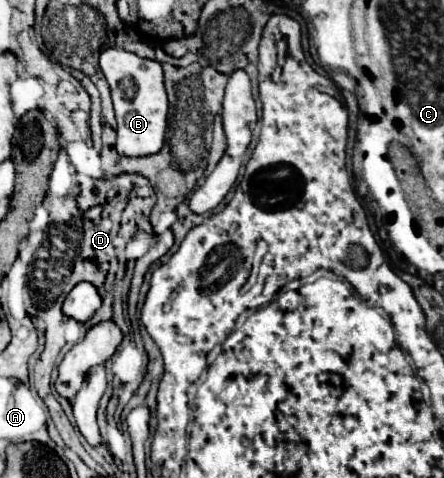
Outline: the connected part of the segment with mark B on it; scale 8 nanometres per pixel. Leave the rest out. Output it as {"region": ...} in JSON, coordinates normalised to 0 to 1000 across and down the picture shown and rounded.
{"region":[[[243,100],[225,113],[225,146],[234,151],[252,188],[252,213],[266,255],[266,293],[261,293],[266,322],[288,331],[356,322],[369,305],[374,238],[378,238],[378,201],[369,188],[369,159],[360,130],[315,121],[275,100]]]}

